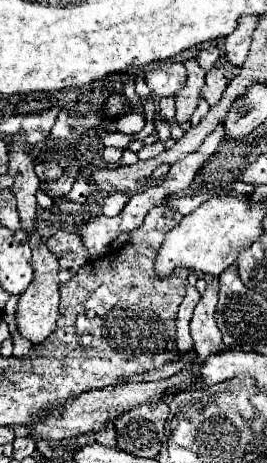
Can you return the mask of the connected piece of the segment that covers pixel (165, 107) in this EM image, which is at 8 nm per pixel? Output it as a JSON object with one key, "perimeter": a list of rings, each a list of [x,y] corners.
{"perimeter":[[[163,98],[163,100],[157,100],[159,104],[159,116],[167,122],[173,122],[175,118],[175,100],[173,98]]]}

